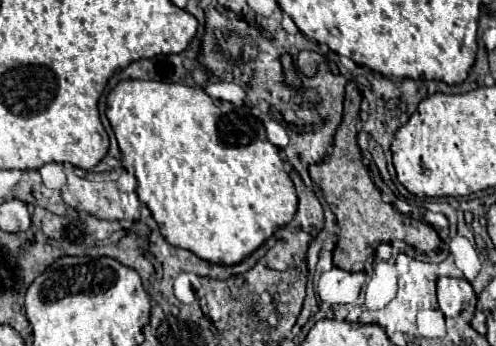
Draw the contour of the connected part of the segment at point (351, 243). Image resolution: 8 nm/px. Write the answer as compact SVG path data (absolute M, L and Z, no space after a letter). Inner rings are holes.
M349 81L347 93L345 93L343 121L337 127L333 151L323 163L309 167L309 175L313 183L317 183L323 195L327 195L327 203L341 227L337 245L333 249L333 263L345 271L363 271L365 261L375 253L375 247L379 243L405 241L423 253L435 251L441 245L441 237L437 237L437 231L431 225L401 215L393 205L381 199L381 191L375 187L375 183L369 177L369 171L361 163L361 151L357 147L359 105L361 105L361 91L353 81Z

